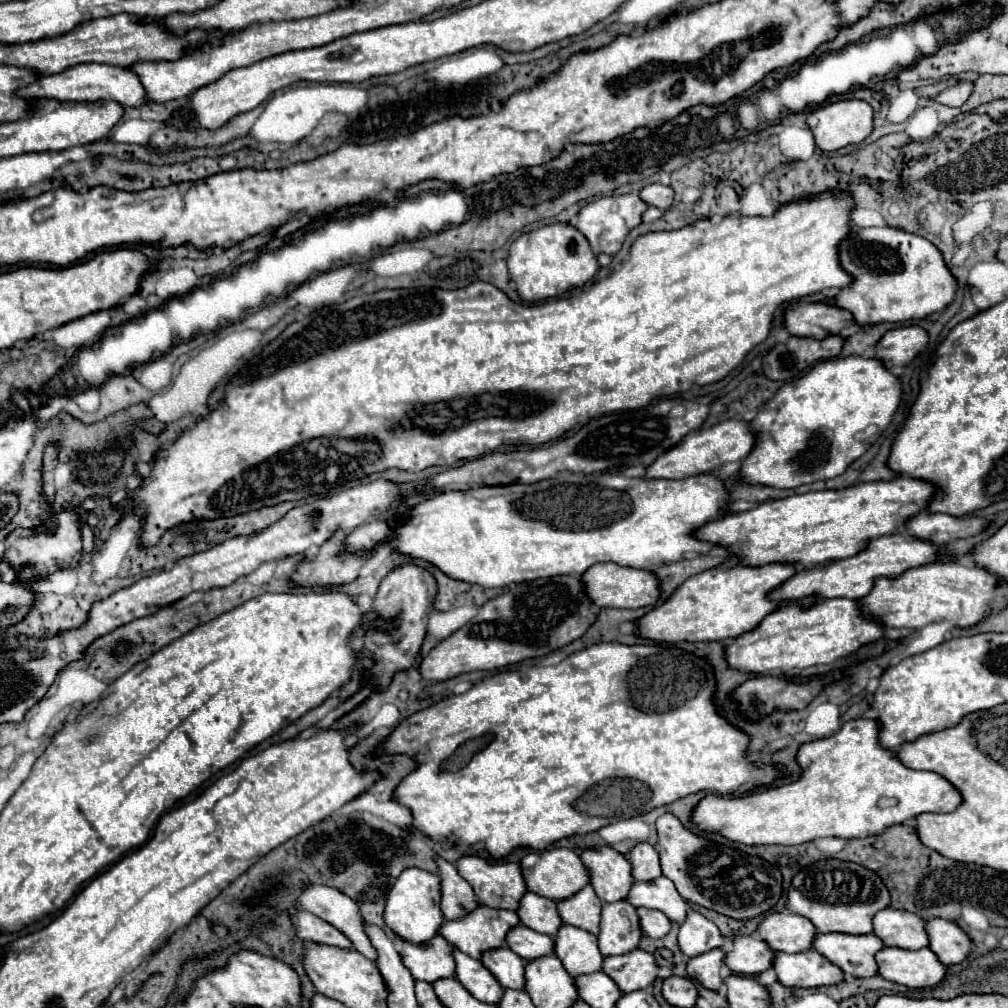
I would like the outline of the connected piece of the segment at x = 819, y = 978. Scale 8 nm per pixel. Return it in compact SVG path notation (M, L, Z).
M815 949L803 953L781 953L773 957L777 981L785 987L821 987L843 981L843 973Z

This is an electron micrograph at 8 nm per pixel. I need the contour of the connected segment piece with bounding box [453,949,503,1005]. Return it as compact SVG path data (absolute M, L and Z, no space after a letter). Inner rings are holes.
M453 949L455 959L455 979L479 1001L483 1003L499 1003L503 987L495 981L489 969L483 967L481 961L471 959L469 955Z

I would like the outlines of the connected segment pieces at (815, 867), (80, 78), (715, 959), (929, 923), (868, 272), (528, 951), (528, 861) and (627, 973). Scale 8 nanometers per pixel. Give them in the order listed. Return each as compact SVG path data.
M821 859L809 867L803 867L793 877L787 891L787 909L807 917L815 925L817 933L873 933L871 917L879 909L889 907L889 903L889 891L877 873L865 869L863 865L839 859Z
M81 63L75 67L69 67L57 75L39 77L31 85L17 89L17 97L21 99L45 99L53 97L57 101L117 101L123 107L141 107L147 101L143 101L143 85L139 85L139 77L131 73L127 67L115 67L105 63Z
M711 949L707 953L695 955L687 961L687 975L695 981L699 981L705 989L717 991L723 985L723 979L719 975L723 967L723 949Z
M935 917L925 921L925 931L929 935L929 949L943 965L955 965L967 957L971 939L957 923Z
M865 227L865 229L855 229L839 245L839 249L841 249L841 257L839 257L841 265L853 277L853 283L835 295L835 305L851 311L855 321L861 327L885 323L885 321L887 323L919 321L931 313L943 311L955 297L957 279L945 265L943 253L931 241L927 241L919 235L907 233L897 227Z
M525 925L511 927L505 941L513 953L517 953L519 957L523 957L527 961L553 953L553 939L549 935L529 929Z
M545 849L545 851L527 853L521 859L521 873L523 873L523 879L525 879L529 891L533 891L541 897L553 899L553 901L559 901L563 897L571 897L579 889L583 889L583 885L589 883L587 869L583 867L579 855L573 853L571 849Z
M633 949L623 955L603 959L603 973L609 975L623 993L645 989L657 979L657 963L651 953Z

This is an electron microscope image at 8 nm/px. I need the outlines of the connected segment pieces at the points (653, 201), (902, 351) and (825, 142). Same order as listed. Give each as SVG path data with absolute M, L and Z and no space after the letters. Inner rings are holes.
M653 183L653 185L645 185L639 193L639 197L647 203L647 205L653 205L661 211L669 209L671 203L673 203L673 189L671 187L665 187L661 183Z
M919 325L899 327L885 333L885 337L877 343L877 359L885 363L885 367L909 365L925 347L929 335Z
M835 101L811 111L807 125L821 151L837 151L869 137L873 131L873 109L865 101Z

